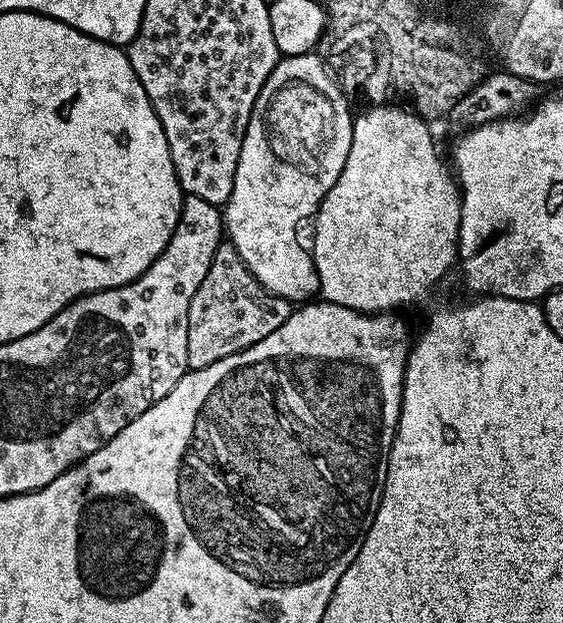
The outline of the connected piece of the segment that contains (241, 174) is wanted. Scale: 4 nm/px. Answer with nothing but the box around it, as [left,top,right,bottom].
[222,56,354,302]

